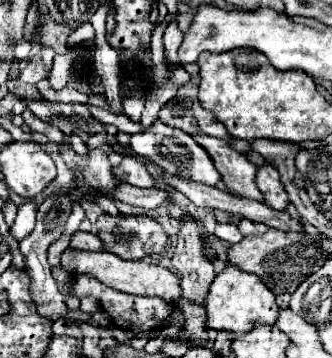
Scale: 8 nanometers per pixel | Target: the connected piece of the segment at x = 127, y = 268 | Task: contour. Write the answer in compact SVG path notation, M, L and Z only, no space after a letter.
M64 250L62 254L62 268L74 276L80 274L88 274L96 280L100 280L102 284L106 284L108 288L126 292L126 294L136 294L136 296L160 296L168 302L176 302L180 298L180 278L170 272L168 268L162 266L154 266L154 264L146 264L146 262L128 262L122 260L110 252L82 252L82 250Z

